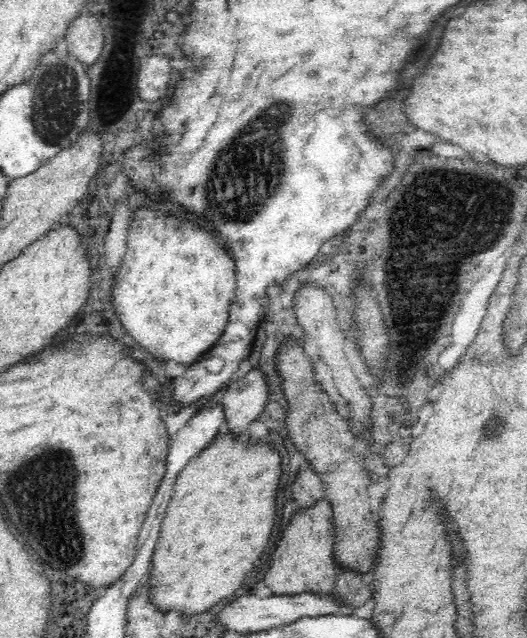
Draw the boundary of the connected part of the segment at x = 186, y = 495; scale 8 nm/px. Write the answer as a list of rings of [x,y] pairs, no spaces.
[[[263,366],[251,368],[238,380],[228,383],[229,388],[222,398],[228,431],[214,436],[200,452],[194,454],[176,481],[151,569],[151,584],[155,586],[153,601],[164,610],[179,608],[187,616],[205,613],[218,600],[240,588],[268,546],[274,522],[278,520],[276,496],[282,478],[282,456],[271,441],[253,438],[246,430],[268,405],[271,385],[271,371],[264,370]]]

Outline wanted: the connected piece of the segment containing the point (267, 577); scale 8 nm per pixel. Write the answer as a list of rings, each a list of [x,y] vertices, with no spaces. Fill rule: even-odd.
[[[310,468],[299,470],[291,491],[292,501],[296,502],[298,511],[274,550],[270,568],[263,575],[264,582],[272,595],[296,596],[308,593],[316,597],[330,596],[335,587],[337,570],[332,560],[336,529],[332,522],[330,501],[320,477]]]

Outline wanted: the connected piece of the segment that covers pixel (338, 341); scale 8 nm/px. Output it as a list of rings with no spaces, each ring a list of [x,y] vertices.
[[[304,287],[304,290],[300,290],[296,294],[294,309],[298,324],[301,324],[306,335],[318,347],[319,358],[331,368],[339,394],[350,403],[351,412],[353,412],[355,419],[364,420],[368,414],[368,408],[371,406],[371,401],[368,394],[360,387],[344,353],[344,337],[338,322],[336,322],[336,310],[332,306],[332,298],[329,298],[328,294],[322,290],[317,290],[316,287]]]

